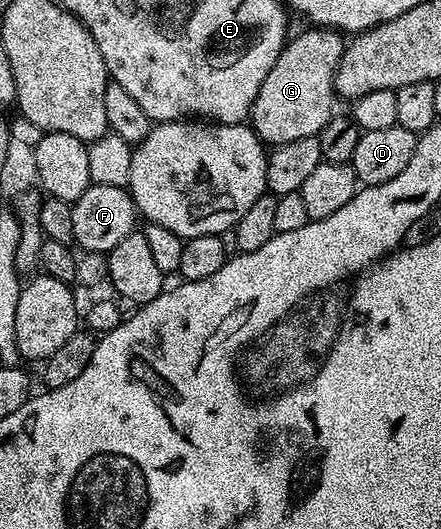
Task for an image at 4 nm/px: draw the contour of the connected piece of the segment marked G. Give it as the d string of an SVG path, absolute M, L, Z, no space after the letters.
M310 26L307 29L307 32L302 32L299 36L291 35L287 39L286 45L282 47L280 58L276 58L276 66L272 66L272 70L268 70L268 78L264 78L264 86L260 86L260 94L256 94L254 105L250 108L249 127L253 128L263 145L277 146L295 142L300 138L317 136L335 115L334 79L347 41L344 39L343 33L336 32L332 28Z

